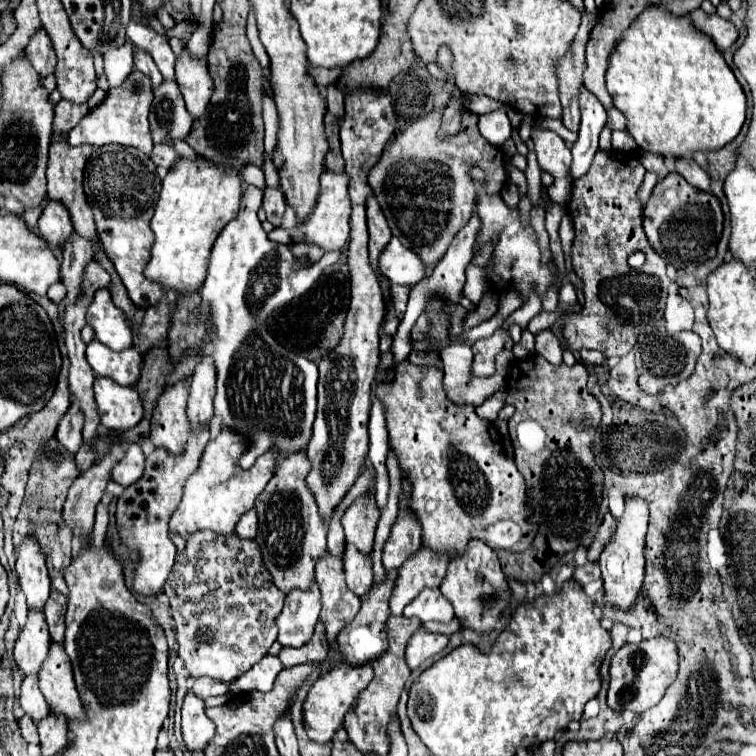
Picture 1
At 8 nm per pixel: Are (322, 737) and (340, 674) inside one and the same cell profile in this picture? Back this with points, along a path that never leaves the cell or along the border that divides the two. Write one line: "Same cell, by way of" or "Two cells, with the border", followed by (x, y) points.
Same cell, by way of (328, 726)

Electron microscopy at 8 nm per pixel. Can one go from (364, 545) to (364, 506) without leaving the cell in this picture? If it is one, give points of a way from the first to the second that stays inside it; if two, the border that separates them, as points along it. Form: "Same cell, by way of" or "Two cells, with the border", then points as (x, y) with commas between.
Same cell, by way of (362, 527)

